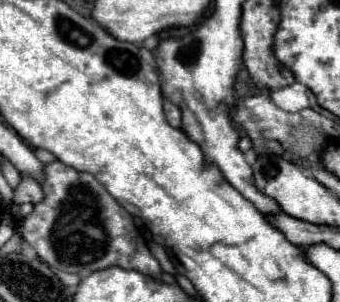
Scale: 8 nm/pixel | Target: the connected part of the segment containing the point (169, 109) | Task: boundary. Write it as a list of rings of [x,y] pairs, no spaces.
[[[165,102],[163,108],[165,108],[165,116],[167,116],[169,124],[173,128],[181,128],[181,110],[179,110],[179,106],[175,106],[171,102]]]

